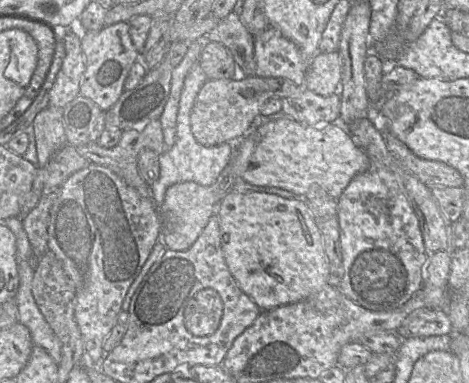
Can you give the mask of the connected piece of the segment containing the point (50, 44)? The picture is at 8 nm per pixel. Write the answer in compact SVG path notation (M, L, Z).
M44 29L43 32L37 30L36 35L38 36L36 39L38 62L24 95L32 102L39 94L46 80L57 45L54 35L48 29Z

